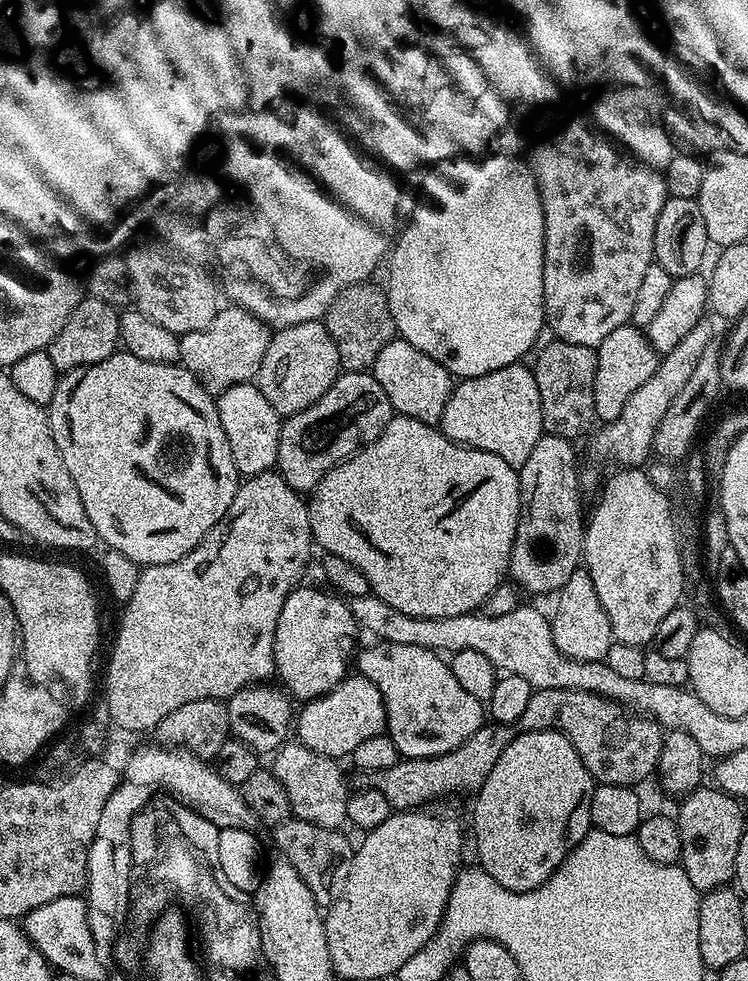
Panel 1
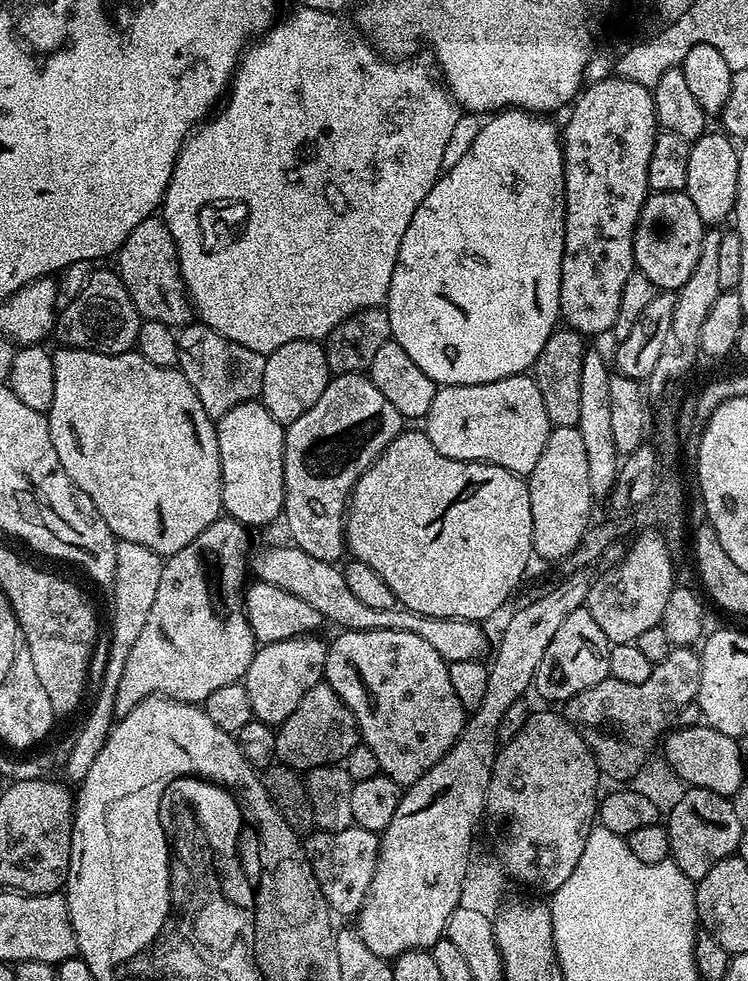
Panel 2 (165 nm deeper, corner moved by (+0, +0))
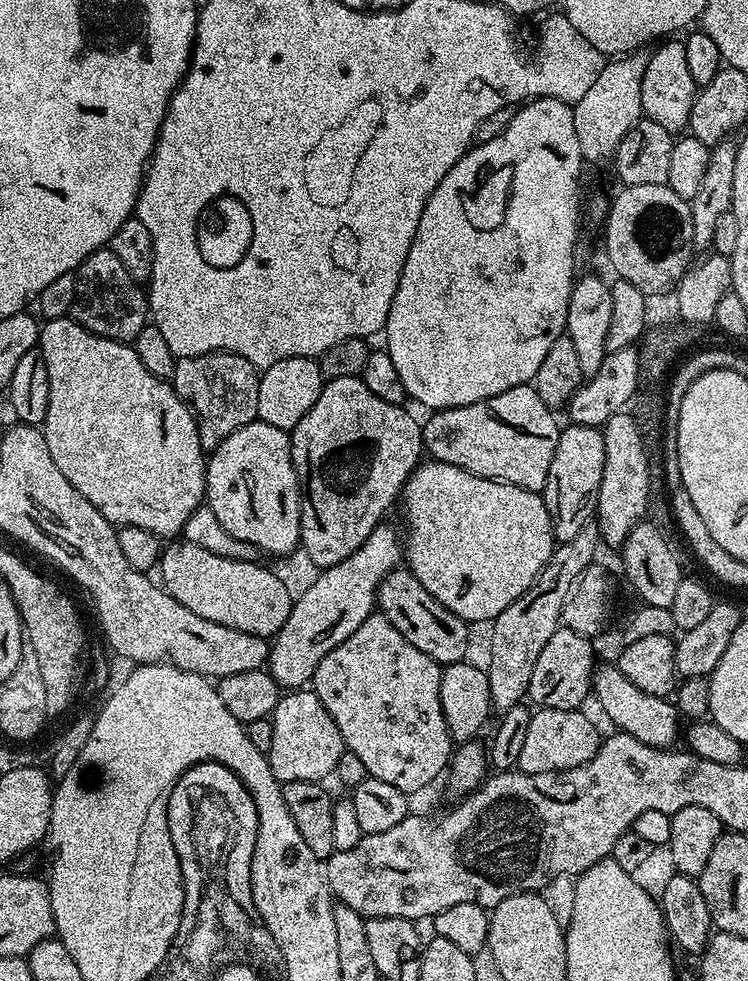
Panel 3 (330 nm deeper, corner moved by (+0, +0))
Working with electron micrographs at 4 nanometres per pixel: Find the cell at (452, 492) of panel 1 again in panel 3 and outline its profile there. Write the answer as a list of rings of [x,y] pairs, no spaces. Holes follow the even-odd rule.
[[[428,458],[417,464],[408,476],[402,491],[403,500],[408,536],[406,532],[402,556],[408,571],[438,598],[438,602],[442,602],[442,606],[446,606],[446,610],[458,614],[458,618],[466,622],[495,620],[514,598],[522,598],[522,594],[530,590],[546,562],[550,562],[554,547],[552,519],[539,492],[482,478],[458,466]]]

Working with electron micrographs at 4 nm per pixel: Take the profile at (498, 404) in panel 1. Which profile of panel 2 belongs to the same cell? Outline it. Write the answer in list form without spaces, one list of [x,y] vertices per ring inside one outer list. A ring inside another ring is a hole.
[[[521,374],[498,382],[437,387],[434,402],[422,417],[422,430],[434,442],[434,450],[446,458],[502,466],[526,478],[542,458],[550,425],[542,390],[531,375]]]

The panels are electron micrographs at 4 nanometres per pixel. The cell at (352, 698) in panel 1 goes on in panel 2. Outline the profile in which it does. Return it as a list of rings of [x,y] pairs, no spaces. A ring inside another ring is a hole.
[[[321,682],[305,694],[302,702],[298,702],[298,710],[294,710],[294,714],[290,714],[290,718],[286,718],[286,722],[279,725],[276,733],[276,754],[291,768],[308,770],[313,766],[328,766],[333,762],[343,761],[344,756],[350,754],[357,742],[356,720],[352,716],[352,711],[340,701],[336,691],[327,682]]]

